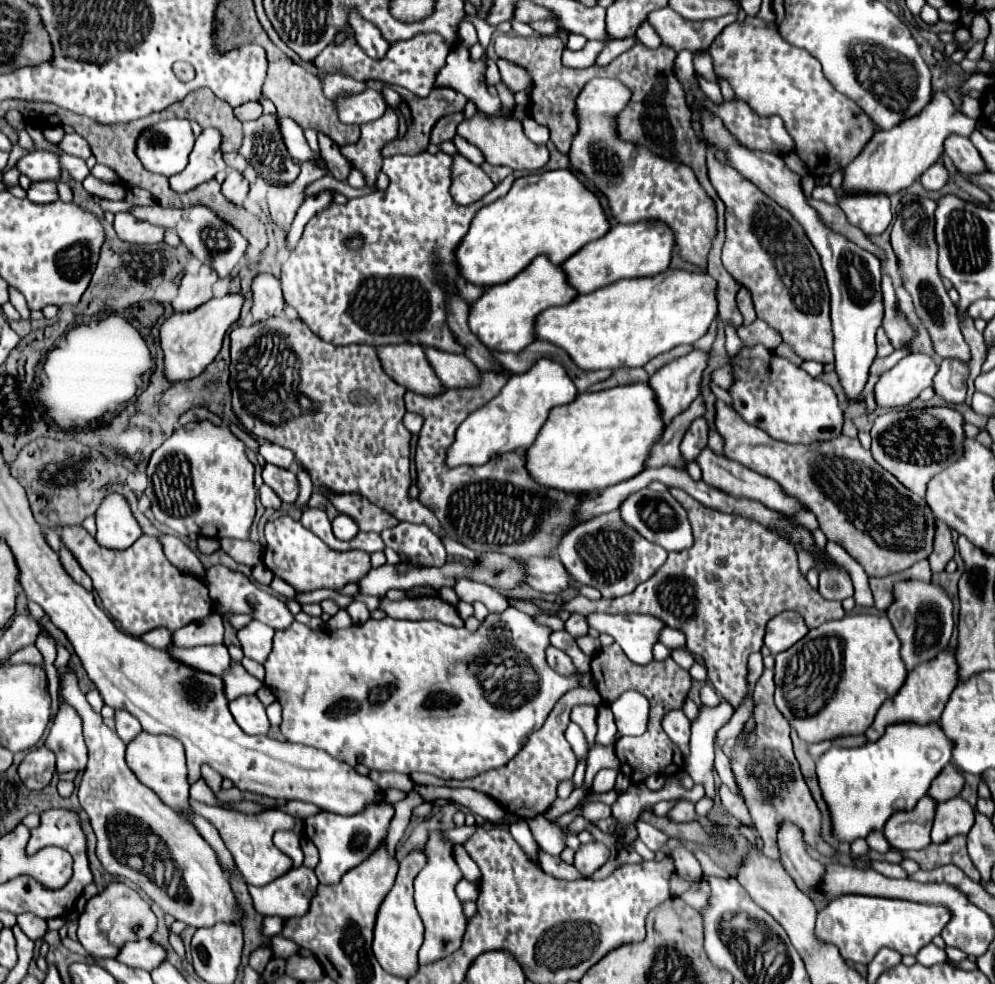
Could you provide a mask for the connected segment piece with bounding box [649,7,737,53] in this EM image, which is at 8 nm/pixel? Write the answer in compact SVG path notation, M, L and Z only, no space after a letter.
M671 7L655 9L655 13L649 13L649 23L661 35L665 45L673 47L675 51L689 49L693 53L709 49L719 31L723 31L733 21L737 21L737 15L727 15L711 21L687 21L679 17L679 13L675 13Z

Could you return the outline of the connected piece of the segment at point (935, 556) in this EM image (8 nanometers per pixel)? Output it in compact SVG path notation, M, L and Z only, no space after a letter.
M935 519L935 527L937 527L937 531L935 531L935 551L931 553L931 557L927 557L927 561L931 565L931 571L943 571L945 563L953 557L955 547L953 547L947 523Z

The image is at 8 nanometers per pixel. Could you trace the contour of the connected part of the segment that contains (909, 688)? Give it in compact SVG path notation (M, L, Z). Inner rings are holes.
M955 647L943 649L943 653L935 657L935 661L927 661L927 665L917 665L913 671L909 671L899 693L893 699L885 701L880 707L869 731L865 733L867 741L877 741L883 735L883 729L893 721L917 721L917 723L937 721L941 717L945 703L949 701L951 691L959 683L957 671L959 671L959 665L955 661Z

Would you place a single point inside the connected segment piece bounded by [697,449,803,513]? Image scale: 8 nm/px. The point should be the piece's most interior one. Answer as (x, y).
(723, 474)

